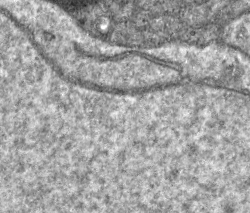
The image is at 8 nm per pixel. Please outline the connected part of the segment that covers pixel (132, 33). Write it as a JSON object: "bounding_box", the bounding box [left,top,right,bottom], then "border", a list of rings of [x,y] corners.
{"bounding_box":[105,20,168,46],"border":[[[130,20],[116,21],[110,36],[105,39],[114,44],[127,46],[157,46],[168,40],[167,36],[149,28],[137,28]]]}

